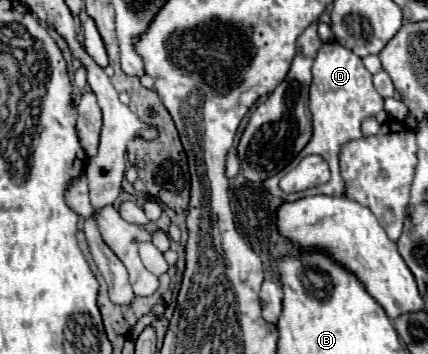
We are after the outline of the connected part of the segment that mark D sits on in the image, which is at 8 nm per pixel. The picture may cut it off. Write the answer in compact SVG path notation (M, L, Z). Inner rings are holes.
M327 42L317 52L317 58L315 58L315 64L313 64L313 82L311 82L311 90L309 90L309 110L313 114L313 138L309 140L309 144L299 152L289 166L263 182L265 190L269 190L273 196L285 198L283 190L279 188L279 180L309 154L317 154L317 156L325 158L325 162L331 168L331 180L323 186L311 188L304 192L343 196L345 194L345 182L343 182L341 170L339 170L341 146L345 146L351 140L363 138L361 122L365 118L373 118L377 112L383 110L383 98L373 88L371 74L361 64L361 58L355 56L353 52L349 52L345 46L341 46L337 42Z

